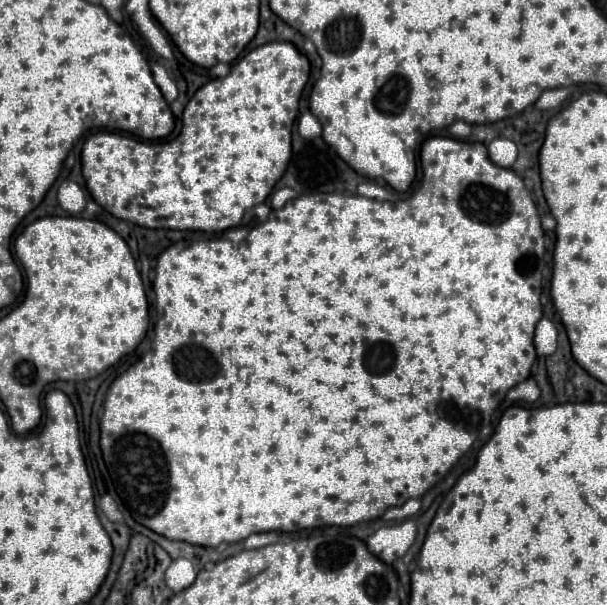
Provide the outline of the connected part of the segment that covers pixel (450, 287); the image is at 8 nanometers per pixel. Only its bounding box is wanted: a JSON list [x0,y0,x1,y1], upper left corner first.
[101,137,543,547]

